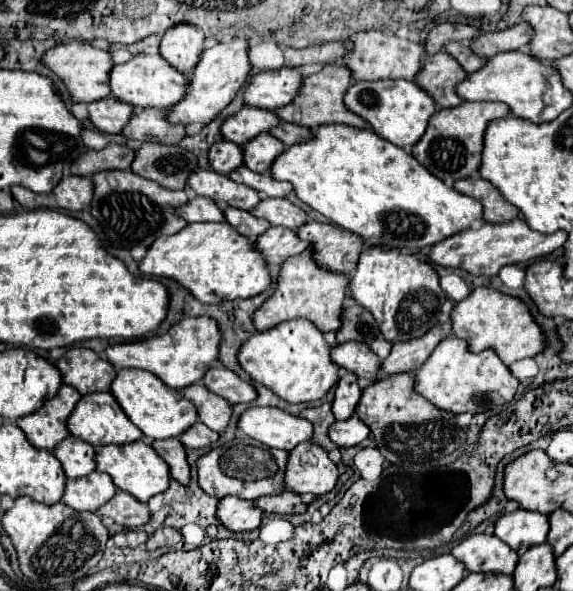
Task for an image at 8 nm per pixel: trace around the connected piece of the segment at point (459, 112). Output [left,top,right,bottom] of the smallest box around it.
[411,103,509,187]

